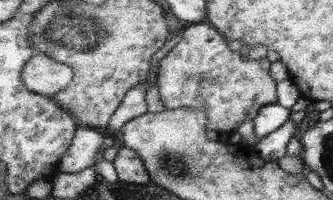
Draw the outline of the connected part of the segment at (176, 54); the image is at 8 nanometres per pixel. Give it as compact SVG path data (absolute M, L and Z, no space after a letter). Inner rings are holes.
M207 21L188 24L181 34L180 42L162 58L157 70L157 87L166 110L180 107L202 109L207 114L208 133L215 136L217 133L237 130L245 121L252 121L264 105L276 104L277 82L271 77L268 58L250 60L240 47L232 45Z

